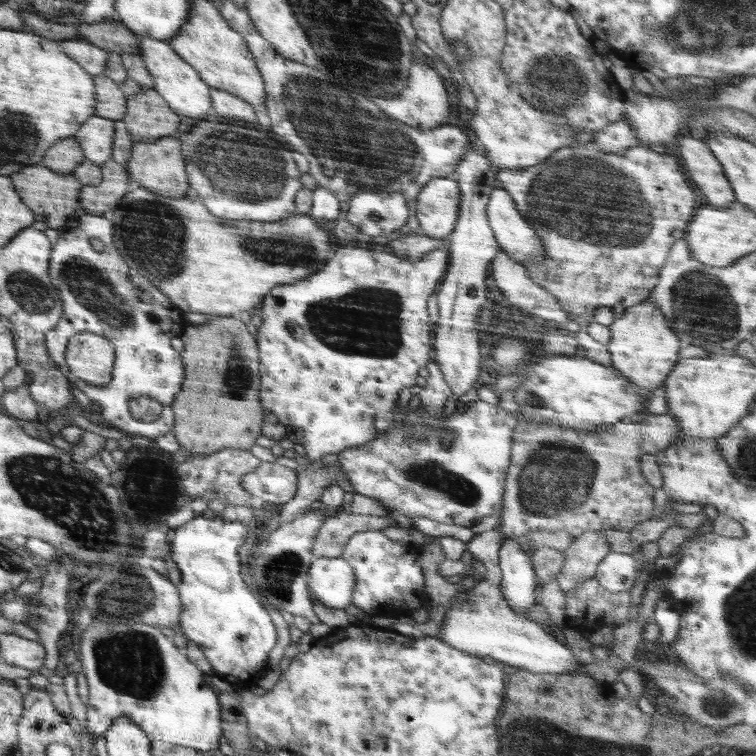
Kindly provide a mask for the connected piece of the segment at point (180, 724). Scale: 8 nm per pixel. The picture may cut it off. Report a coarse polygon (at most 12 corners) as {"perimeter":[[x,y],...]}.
{"perimeter":[[158,627],[80,635],[86,727],[216,750],[219,692]]}

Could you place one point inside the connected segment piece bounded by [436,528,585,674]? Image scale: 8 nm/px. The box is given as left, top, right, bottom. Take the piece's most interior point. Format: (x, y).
(484, 625)

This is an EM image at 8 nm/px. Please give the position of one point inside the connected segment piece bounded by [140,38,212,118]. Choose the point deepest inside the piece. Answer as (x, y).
(178, 83)

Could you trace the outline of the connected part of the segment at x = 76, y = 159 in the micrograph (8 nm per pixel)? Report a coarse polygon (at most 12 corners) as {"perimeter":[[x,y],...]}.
{"perimeter":[[74,136],[56,140],[41,164],[72,175],[86,159]]}

